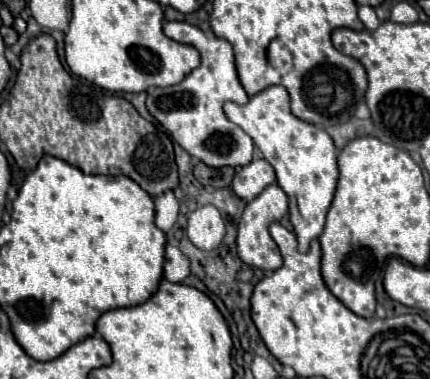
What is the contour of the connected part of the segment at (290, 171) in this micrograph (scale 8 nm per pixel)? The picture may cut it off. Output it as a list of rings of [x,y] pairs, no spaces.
[[[270,86],[258,92],[246,106],[226,102],[224,114],[254,140],[256,148],[272,164],[276,182],[290,200],[290,222],[298,238],[298,250],[306,252],[310,242],[322,234],[326,212],[336,190],[338,166],[332,138],[322,128],[294,118],[284,86]]]

